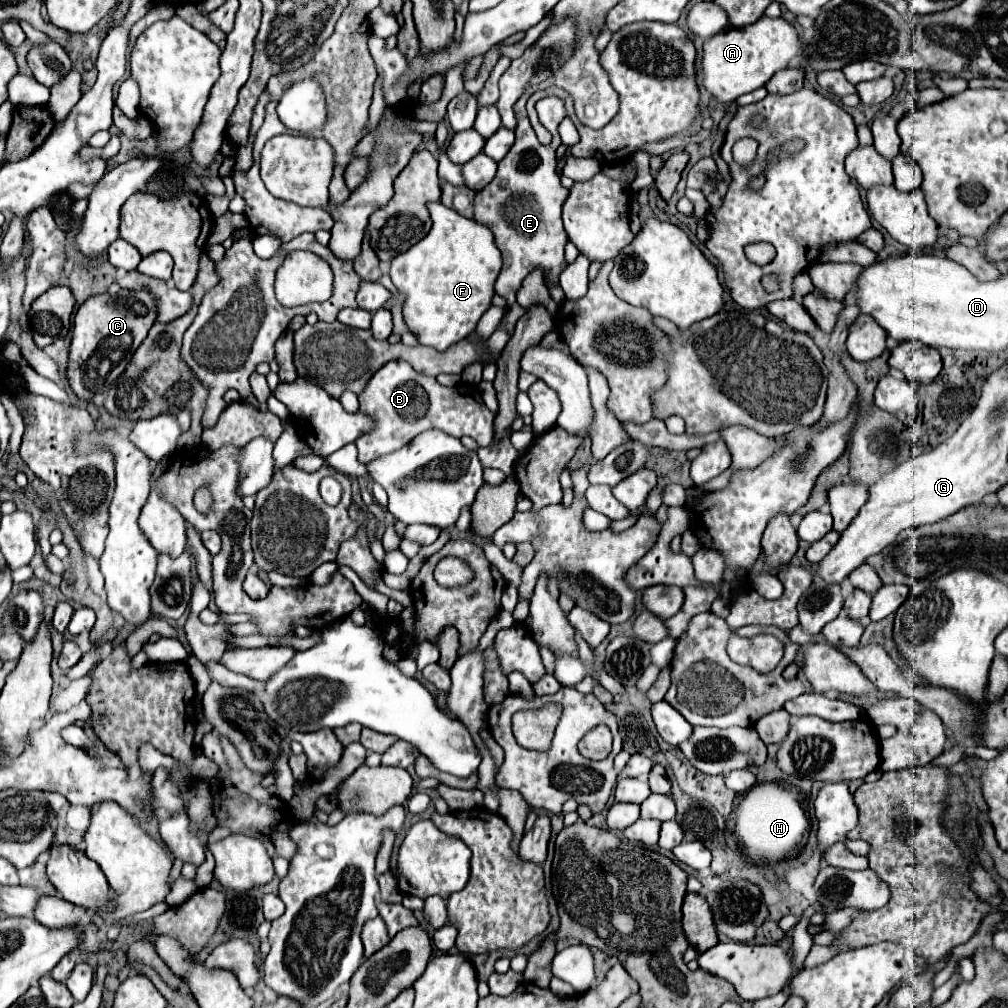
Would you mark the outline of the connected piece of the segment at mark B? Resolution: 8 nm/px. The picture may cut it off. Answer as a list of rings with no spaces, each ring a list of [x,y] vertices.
[[[390,361],[374,373],[366,389],[358,395],[360,413],[374,419],[374,429],[354,441],[358,447],[358,461],[368,463],[384,453],[396,451],[410,443],[426,429],[442,429],[452,437],[472,437],[480,447],[494,437],[496,415],[484,405],[476,387],[444,387],[436,377],[416,373],[406,361]]]

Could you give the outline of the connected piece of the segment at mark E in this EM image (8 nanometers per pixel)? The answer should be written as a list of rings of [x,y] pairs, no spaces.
[[[524,93],[524,97],[520,97],[520,101],[516,101],[514,105],[514,113],[518,119],[514,145],[508,155],[498,163],[498,173],[494,181],[474,197],[474,221],[486,225],[494,233],[494,243],[502,253],[504,263],[496,279],[496,293],[508,303],[502,325],[510,335],[514,333],[516,321],[526,313],[526,309],[520,307],[516,301],[516,291],[520,289],[524,277],[540,267],[546,285],[556,285],[558,275],[566,269],[564,245],[568,243],[568,235],[562,227],[560,211],[570,191],[560,183],[560,175],[556,173],[556,149],[562,143],[558,135],[558,123],[564,119],[564,111],[558,111],[558,107],[552,105],[552,97],[542,99],[536,105],[540,121],[552,133],[552,141],[548,145],[542,145],[534,135],[534,129],[526,115],[526,101],[530,95],[532,93]]]

